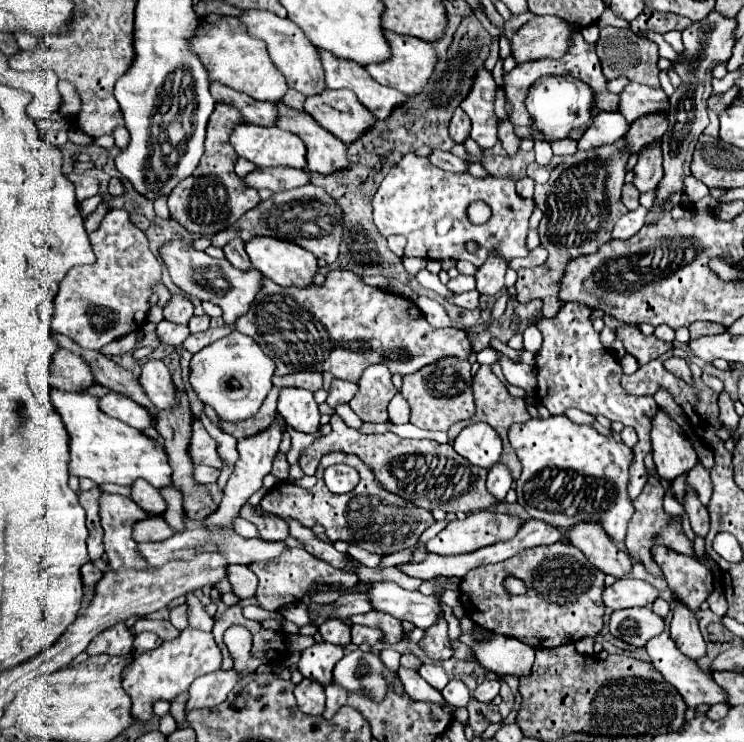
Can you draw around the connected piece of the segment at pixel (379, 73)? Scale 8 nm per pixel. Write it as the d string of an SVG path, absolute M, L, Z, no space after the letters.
M385 32L385 36L389 38L389 46L391 46L391 58L387 62L381 62L381 64L375 64L375 66L369 66L365 68L371 78L375 78L379 84L383 86L389 86L389 88L395 88L407 96L415 96L419 94L425 84L429 82L433 70L435 70L435 64L437 64L437 52L435 48L429 44L429 42L423 42L419 38L411 38L411 36L399 36L399 34L389 34Z

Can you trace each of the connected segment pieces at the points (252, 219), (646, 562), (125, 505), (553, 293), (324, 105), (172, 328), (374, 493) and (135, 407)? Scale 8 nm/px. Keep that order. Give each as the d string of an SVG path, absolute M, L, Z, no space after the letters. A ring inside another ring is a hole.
M305 184L303 188L277 192L269 200L261 200L255 208L251 208L247 214L243 214L243 218L239 218L239 222L235 222L227 230L215 234L211 238L211 244L217 248L223 248L225 244L229 244L235 238L249 242L255 236L271 236L271 238L299 244L301 248L313 252L319 260L333 264L339 254L343 224L345 224L345 216L343 216L343 210L337 206L337 202L323 188Z
M649 476L649 482L645 484L643 492L633 500L635 514L627 526L627 536L625 536L625 546L629 550L629 556L639 560L647 568L647 572L651 572L653 576L663 576L663 572L659 572L659 566L651 558L651 546L655 542L663 542L663 544L667 544L667 548L671 548L679 554L693 556L693 542L687 540L687 536L681 532L681 518L671 518L663 510L663 494L665 492L663 492L661 482L653 476Z
M101 492L99 518L103 526L103 546L111 570L123 566L149 566L139 558L139 554L135 554L137 542L131 538L133 524L147 518L147 514L143 514L143 510L139 510L131 498Z
M621 138L617 144L603 146L599 150L589 150L589 152L579 150L573 156L553 156L553 160L547 166L539 166L537 162L529 164L527 176L535 182L533 200L543 210L543 218L539 224L541 244L549 250L549 258L543 266L519 270L519 278L515 284L517 302L527 304L531 300L541 300L543 302L541 314L547 318L553 318L561 310L563 302L559 300L559 290L561 290L561 278L565 274L567 262L571 262L579 256L585 256L585 254L593 254L599 250L599 246L609 242L615 222L627 212L627 208L621 202L621 186L623 186L623 178L625 178L627 158L629 158L629 152L625 150L625 138Z
M323 90L321 94L309 96L305 110L321 128L345 144L359 140L377 122L351 90Z
M163 320L163 322L157 324L157 336L159 336L161 344L179 346L189 336L189 328L187 326L175 326L175 324Z
M331 452L331 454L323 456L315 476L317 476L317 484L309 490L287 484L287 482L279 482L263 498L261 508L269 514L297 520L305 528L313 528L315 524L321 524L321 526L325 526L325 534L331 542L345 540L349 544L355 544L355 546L369 550L369 552L375 552L379 556L387 556L387 554L393 554L393 552L399 552L399 550L413 546L419 540L419 536L435 522L435 518L429 510L419 508L413 502L409 502L397 494L391 494L383 486L379 486L379 480L375 478L373 470L369 466L365 466L353 454ZM331 464L347 464L359 472L361 482L357 484L357 488L353 492L333 494L327 490L327 486L323 482L323 472Z
M107 392L105 396L99 398L99 408L109 418L117 418L137 430L151 426L151 414L147 414L147 410L143 410L143 406L139 406L137 402L131 402L131 398L123 398L119 394Z

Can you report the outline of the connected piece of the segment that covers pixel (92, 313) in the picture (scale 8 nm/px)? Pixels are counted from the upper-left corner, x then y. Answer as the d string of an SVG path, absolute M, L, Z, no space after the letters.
M109 210L101 222L101 226L89 234L89 240L93 244L93 252L97 256L95 264L87 266L73 266L67 276L59 284L59 294L55 298L55 320L53 330L57 334L69 336L75 344L99 350L101 346L123 338L131 332L137 332L147 322L149 312L149 298L153 294L153 288L161 282L161 264L157 256L149 250L149 242L145 232L141 232L137 226L131 226L129 214L125 210Z

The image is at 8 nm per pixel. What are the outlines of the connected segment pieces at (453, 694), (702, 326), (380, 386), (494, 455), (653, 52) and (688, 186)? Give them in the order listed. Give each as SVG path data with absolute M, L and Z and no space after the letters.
M449 680L449 684L443 688L441 694L453 706L467 706L469 702L469 690L461 680Z
M697 321L689 326L689 332L691 332L691 340L699 338L699 336L711 336L711 334L719 334L723 332L725 328L719 326L717 323Z
M383 364L369 366L359 378L359 392L349 402L363 422L387 422L387 404L399 392L391 382L391 372Z
M479 422L463 428L461 434L455 438L453 448L471 464L489 470L493 464L499 462L501 438L491 430L491 426Z
M607 26L601 30L601 36L595 46L597 46L597 56L601 60L601 66L603 66L603 74L607 78L627 76L633 82L657 86L657 46L649 42L647 38L639 38L631 30Z
M692 175L688 176L684 180L685 194L690 198L692 202L696 203L704 196L709 194L709 189L701 181L694 178Z

